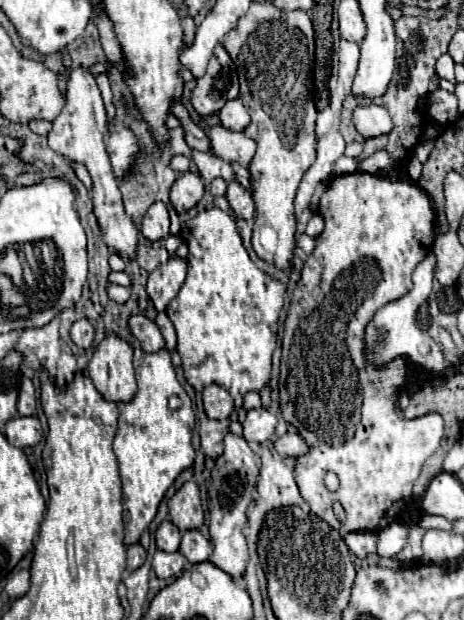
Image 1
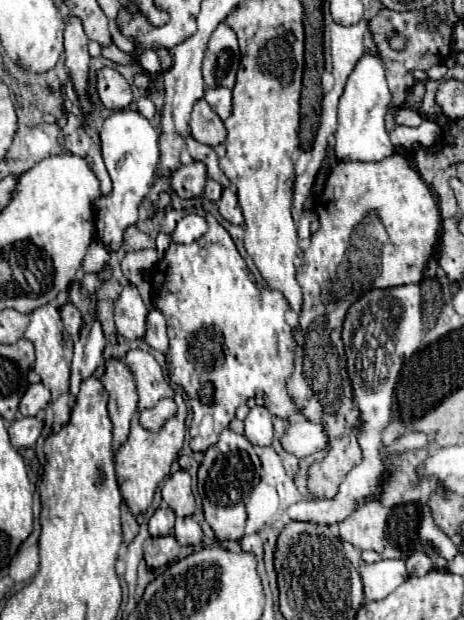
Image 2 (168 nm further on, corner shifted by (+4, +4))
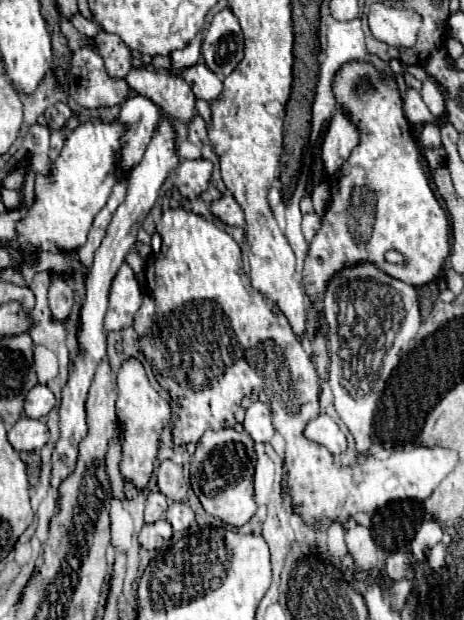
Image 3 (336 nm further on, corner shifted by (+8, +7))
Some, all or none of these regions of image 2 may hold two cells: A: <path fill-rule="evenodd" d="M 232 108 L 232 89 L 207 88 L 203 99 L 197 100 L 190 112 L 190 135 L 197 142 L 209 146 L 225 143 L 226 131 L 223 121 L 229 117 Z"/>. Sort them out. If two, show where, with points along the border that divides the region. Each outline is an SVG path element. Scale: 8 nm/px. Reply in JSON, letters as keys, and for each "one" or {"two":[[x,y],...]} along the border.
{"A":{"two":[[203,99],[213,110],[222,121]]}}

